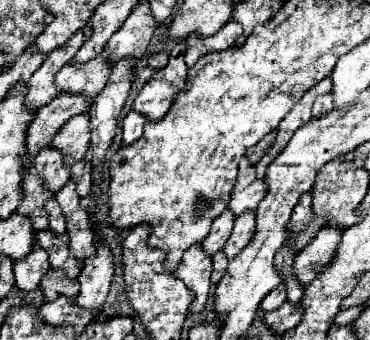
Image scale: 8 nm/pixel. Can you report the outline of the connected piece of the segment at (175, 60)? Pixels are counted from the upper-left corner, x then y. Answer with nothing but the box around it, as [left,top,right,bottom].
[133,42,187,120]

